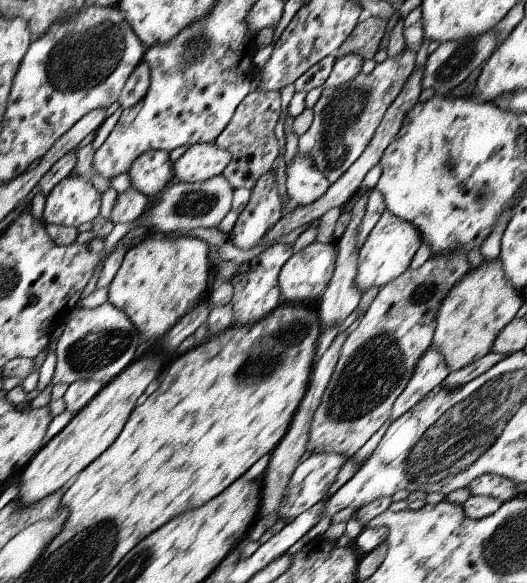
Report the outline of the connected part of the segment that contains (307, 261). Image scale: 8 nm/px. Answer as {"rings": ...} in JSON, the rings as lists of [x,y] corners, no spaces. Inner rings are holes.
{"rings":[[[311,243],[293,256],[281,267],[278,283],[280,288],[280,304],[310,304],[310,300],[322,295],[331,280],[336,265],[335,243]]]}

